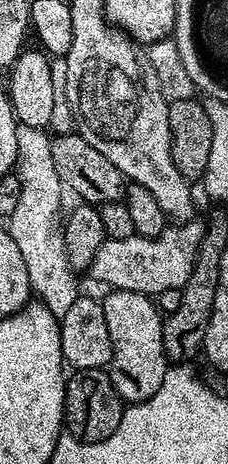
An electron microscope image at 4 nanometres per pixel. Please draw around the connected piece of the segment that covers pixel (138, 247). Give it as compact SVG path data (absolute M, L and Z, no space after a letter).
M190 219L176 227L165 228L157 237L134 235L122 241L107 239L99 251L95 251L91 274L99 284L109 285L105 287L110 290L122 289L146 295L158 295L172 289L182 290L197 262L197 252L204 234L204 224L200 220Z

